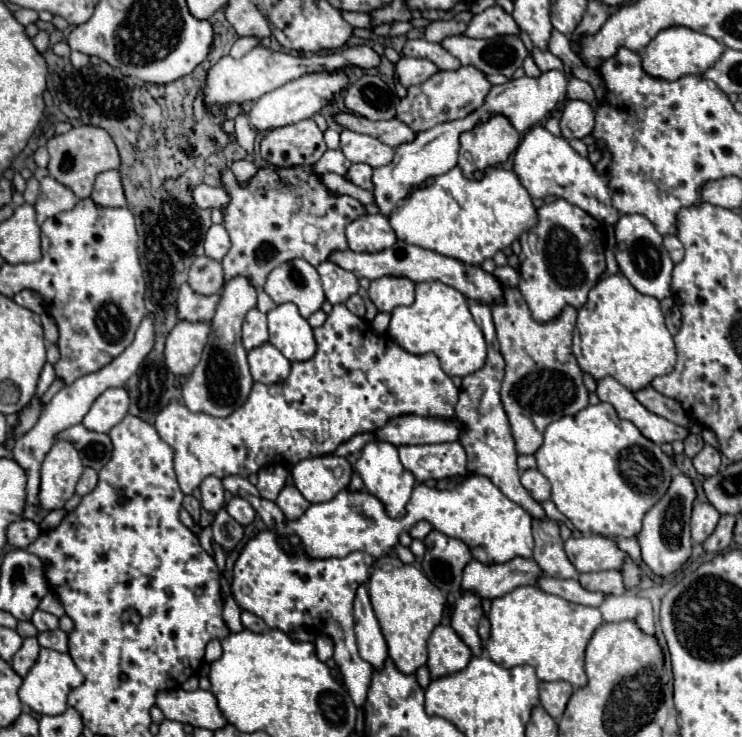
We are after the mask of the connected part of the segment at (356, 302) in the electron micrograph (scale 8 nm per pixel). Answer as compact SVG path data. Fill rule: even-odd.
M354 294L354 296L350 296L350 298L348 298L348 302L346 302L346 308L348 308L352 314L360 316L360 318L364 318L364 314L366 314L364 300L362 300L358 294Z

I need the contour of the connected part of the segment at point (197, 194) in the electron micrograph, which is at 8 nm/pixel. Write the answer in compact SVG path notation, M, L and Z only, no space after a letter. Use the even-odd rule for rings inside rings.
M198 184L192 188L192 198L198 208L224 208L228 204L228 194L222 188L212 188Z

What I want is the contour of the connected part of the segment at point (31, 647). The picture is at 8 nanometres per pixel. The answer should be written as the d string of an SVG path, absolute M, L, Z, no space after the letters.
M26 638L22 648L16 652L14 660L12 660L12 668L18 676L26 676L28 670L32 668L32 664L36 662L38 658L38 652L40 652L40 646L38 646L38 640L36 638Z

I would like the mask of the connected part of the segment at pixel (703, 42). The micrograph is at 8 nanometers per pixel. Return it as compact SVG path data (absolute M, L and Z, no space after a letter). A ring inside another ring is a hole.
M672 26L660 30L656 38L650 40L650 44L642 52L642 66L650 76L662 80L678 80L680 76L688 76L688 74L704 74L720 58L724 48L726 46L714 40L712 36L690 30L686 26Z

